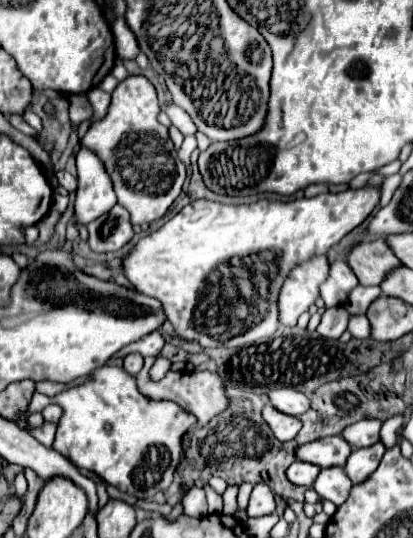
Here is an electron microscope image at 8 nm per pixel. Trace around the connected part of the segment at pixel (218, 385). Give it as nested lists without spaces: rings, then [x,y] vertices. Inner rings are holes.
[[[145,357],[144,366],[142,370],[136,374],[136,382],[138,382],[138,390],[146,396],[146,398],[152,398],[152,400],[172,400],[176,402],[178,406],[182,406],[186,412],[194,414],[198,418],[198,424],[206,424],[212,416],[216,416],[218,412],[226,410],[226,404],[228,404],[228,396],[224,392],[224,384],[222,384],[222,378],[216,374],[216,372],[208,372],[208,370],[194,370],[194,372],[168,372],[162,380],[158,382],[152,382],[148,380],[148,370],[151,369],[154,364],[155,357]]]

